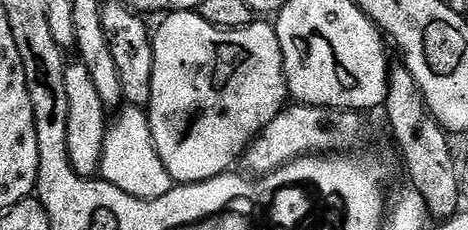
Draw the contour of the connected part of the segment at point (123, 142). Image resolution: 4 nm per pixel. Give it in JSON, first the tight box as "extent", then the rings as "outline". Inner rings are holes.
{"extent":[101,105,176,201],"outline":[[[126,105],[119,108],[117,113],[118,118],[115,121],[113,118],[109,122],[104,139],[101,180],[112,183],[112,187],[120,187],[120,191],[142,201],[151,201],[160,195],[168,195],[168,191],[172,191],[176,183],[172,175],[168,175],[168,167],[164,167],[156,151],[147,110],[137,109],[135,105]]]}

